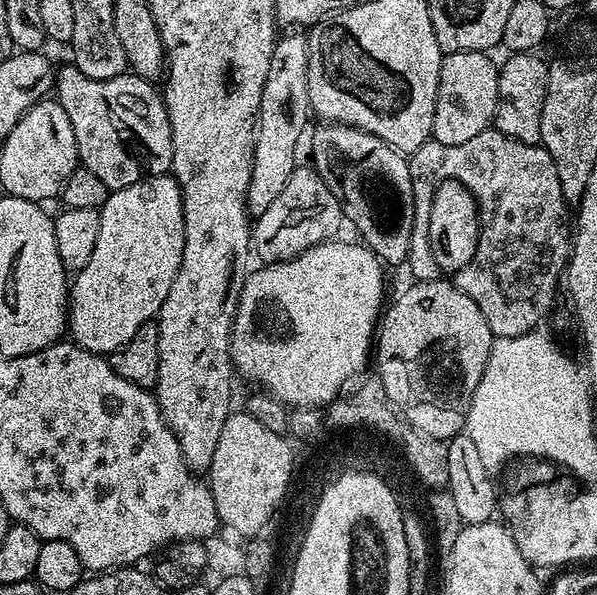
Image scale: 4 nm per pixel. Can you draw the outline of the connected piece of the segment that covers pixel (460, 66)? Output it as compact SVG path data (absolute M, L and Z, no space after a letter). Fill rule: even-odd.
M447 52L443 55L432 133L436 142L444 146L460 146L460 142L476 138L476 134L493 125L498 105L499 65L493 64L488 57L486 52Z

